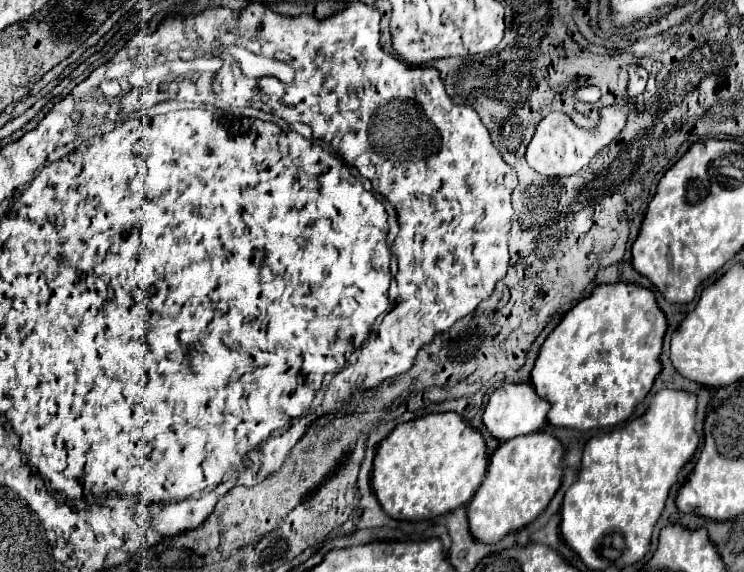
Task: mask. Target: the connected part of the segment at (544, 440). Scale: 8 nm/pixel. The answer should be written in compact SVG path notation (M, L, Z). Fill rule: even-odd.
M534 432L526 436L516 436L510 442L502 442L498 450L490 456L490 464L486 470L486 478L476 490L476 496L468 504L468 524L470 534L480 542L498 542L506 534L526 528L530 522L534 522L548 506L556 490L562 482L562 456L564 448L560 440L548 432Z

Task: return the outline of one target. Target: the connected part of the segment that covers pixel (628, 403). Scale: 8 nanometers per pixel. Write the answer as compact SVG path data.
M624 282L596 286L594 292L588 298L582 298L550 332L530 372L530 382L536 394L550 404L548 422L558 428L574 430L610 428L626 422L660 374L658 356L666 328L666 318L650 290Z

